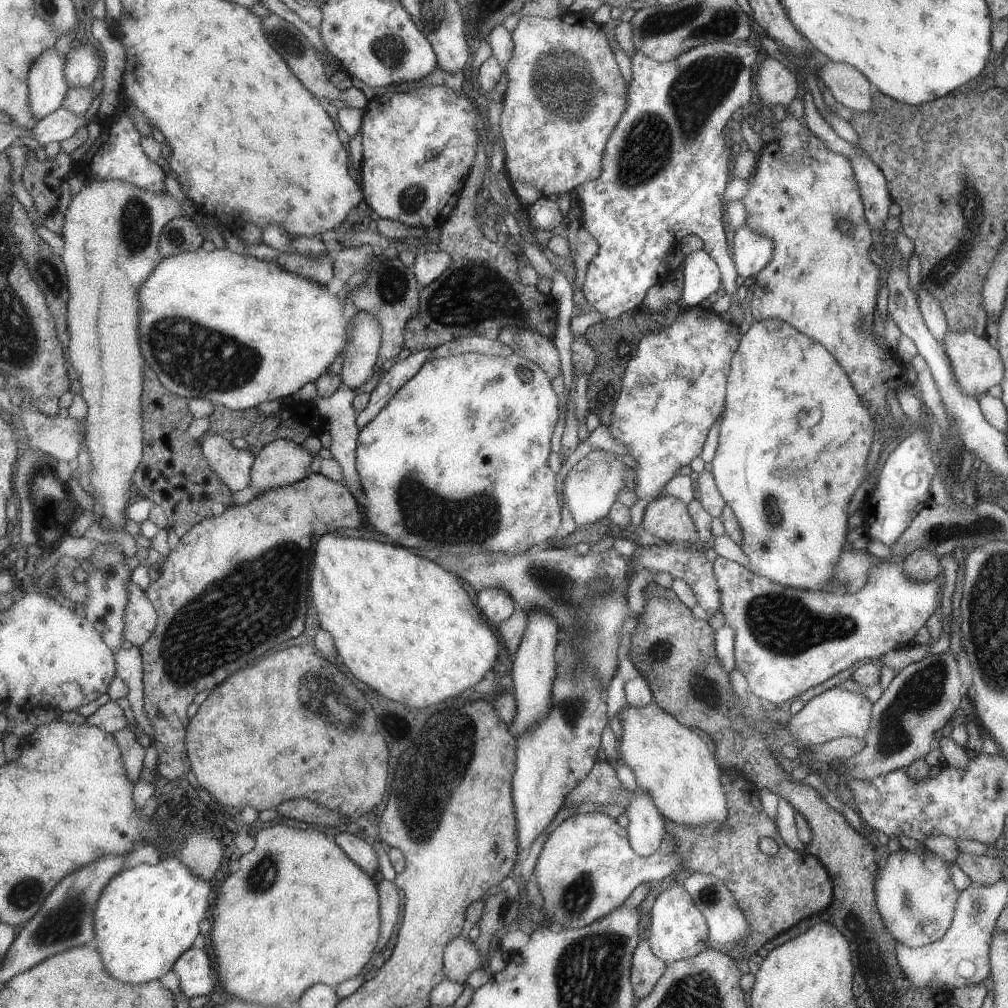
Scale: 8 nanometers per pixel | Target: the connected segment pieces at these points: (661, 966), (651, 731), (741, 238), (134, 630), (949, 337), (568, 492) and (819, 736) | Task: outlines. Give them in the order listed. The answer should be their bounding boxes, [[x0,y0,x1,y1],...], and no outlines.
[[631,939,666,1000],[616,702,727,828],[731,225,772,276],[124,578,156,647],[940,330,1005,400],[562,451,631,527],[786,686,870,749]]

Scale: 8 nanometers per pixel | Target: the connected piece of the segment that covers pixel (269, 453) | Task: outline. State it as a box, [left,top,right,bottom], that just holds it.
[249,440,315,495]

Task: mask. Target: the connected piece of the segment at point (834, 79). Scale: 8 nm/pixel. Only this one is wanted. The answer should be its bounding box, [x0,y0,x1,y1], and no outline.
[816,61,873,113]

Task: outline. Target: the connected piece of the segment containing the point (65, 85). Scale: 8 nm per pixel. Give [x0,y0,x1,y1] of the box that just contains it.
[30,48,70,120]

